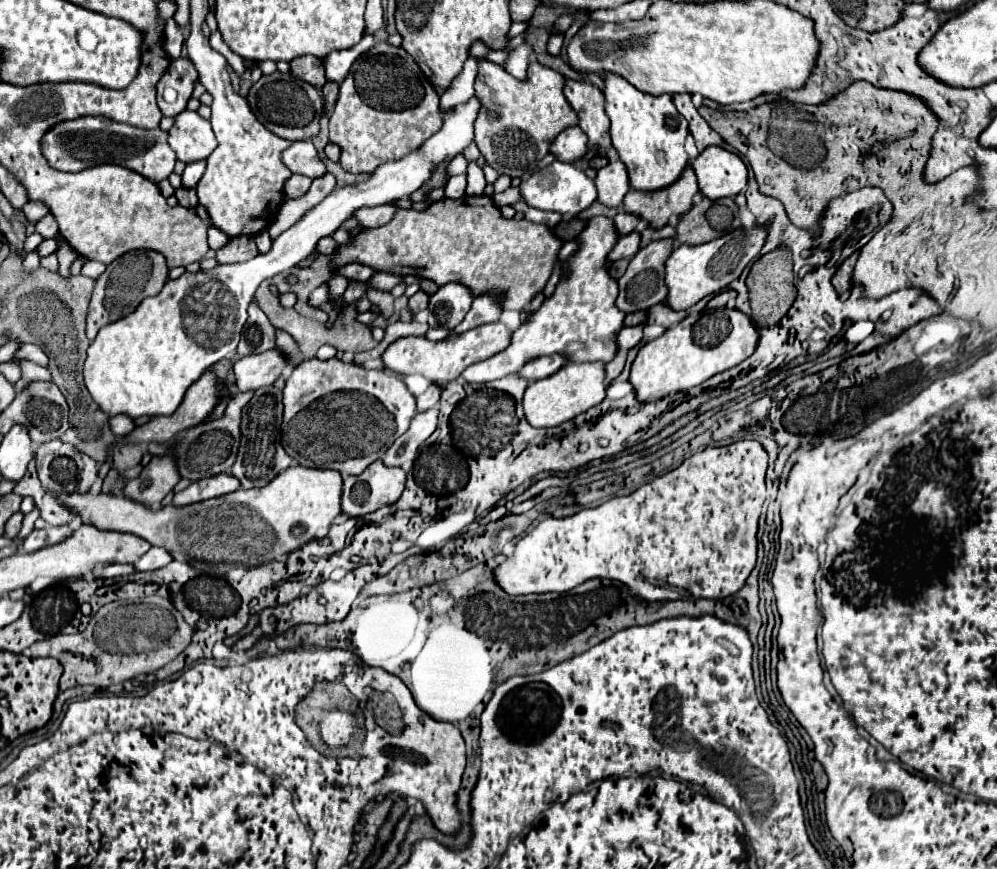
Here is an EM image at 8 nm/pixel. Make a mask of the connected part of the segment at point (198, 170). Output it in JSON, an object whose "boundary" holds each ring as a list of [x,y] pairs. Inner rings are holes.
{"boundary":[[[207,161],[189,163],[183,171],[183,187],[195,187],[199,183],[201,175],[205,173],[205,167],[207,167]]]}

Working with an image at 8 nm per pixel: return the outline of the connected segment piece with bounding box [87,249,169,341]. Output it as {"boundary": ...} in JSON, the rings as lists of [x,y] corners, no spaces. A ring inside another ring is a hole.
{"boundary":[[[137,249],[131,253],[121,255],[113,263],[107,265],[105,273],[97,279],[95,291],[91,297],[91,309],[87,317],[87,337],[93,341],[101,327],[107,323],[113,323],[125,315],[129,315],[145,297],[157,295],[163,289],[163,283],[169,279],[169,267],[165,263],[165,257],[151,249]]]}

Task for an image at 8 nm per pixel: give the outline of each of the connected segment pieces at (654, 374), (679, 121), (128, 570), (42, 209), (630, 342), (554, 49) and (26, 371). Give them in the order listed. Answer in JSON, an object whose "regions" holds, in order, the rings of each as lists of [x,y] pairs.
{"regions":[[[[725,307],[725,309],[705,311],[699,315],[695,323],[691,321],[689,315],[677,327],[667,329],[661,337],[657,337],[651,343],[645,343],[639,349],[631,365],[629,383],[635,387],[639,403],[657,401],[673,393],[687,391],[691,387],[701,385],[709,377],[723,373],[745,361],[749,355],[753,355],[757,339],[759,333],[753,321],[737,309]]],[[[607,71],[605,81],[605,115],[611,121],[609,135],[619,159],[627,165],[629,183],[639,191],[655,191],[679,179],[689,163],[685,137],[689,133],[687,119],[677,111],[671,95],[649,95],[627,83],[621,75]]],[[[115,563],[115,565],[105,567],[101,571],[101,575],[95,575],[95,577],[117,577],[117,575],[131,575],[131,573],[135,573],[133,565],[119,565],[119,563]]],[[[29,201],[29,203],[25,203],[23,205],[23,213],[25,213],[25,217],[31,221],[31,225],[27,227],[27,235],[31,235],[35,229],[33,229],[33,223],[35,221],[39,221],[43,215],[47,215],[49,211],[47,211],[47,207],[43,205],[43,203],[39,203],[39,201]]],[[[637,325],[637,327],[623,327],[621,335],[617,335],[619,349],[631,349],[631,347],[639,345],[639,341],[643,339],[643,329],[645,329],[645,325]]],[[[555,33],[555,35],[551,35],[551,39],[547,43],[547,51],[551,55],[559,55],[563,49],[563,43],[565,43],[565,33]]],[[[17,360],[22,370],[22,377],[26,382],[36,380],[52,382],[51,374],[46,368],[28,360]]]]}

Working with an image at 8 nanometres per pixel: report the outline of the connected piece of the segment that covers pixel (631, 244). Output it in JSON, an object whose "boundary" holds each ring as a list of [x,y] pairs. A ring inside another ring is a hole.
{"boundary":[[[637,231],[623,235],[619,239],[619,243],[615,245],[615,249],[609,253],[609,261],[617,261],[617,259],[623,259],[623,257],[633,257],[639,251],[639,245],[641,245],[641,235]]]}

